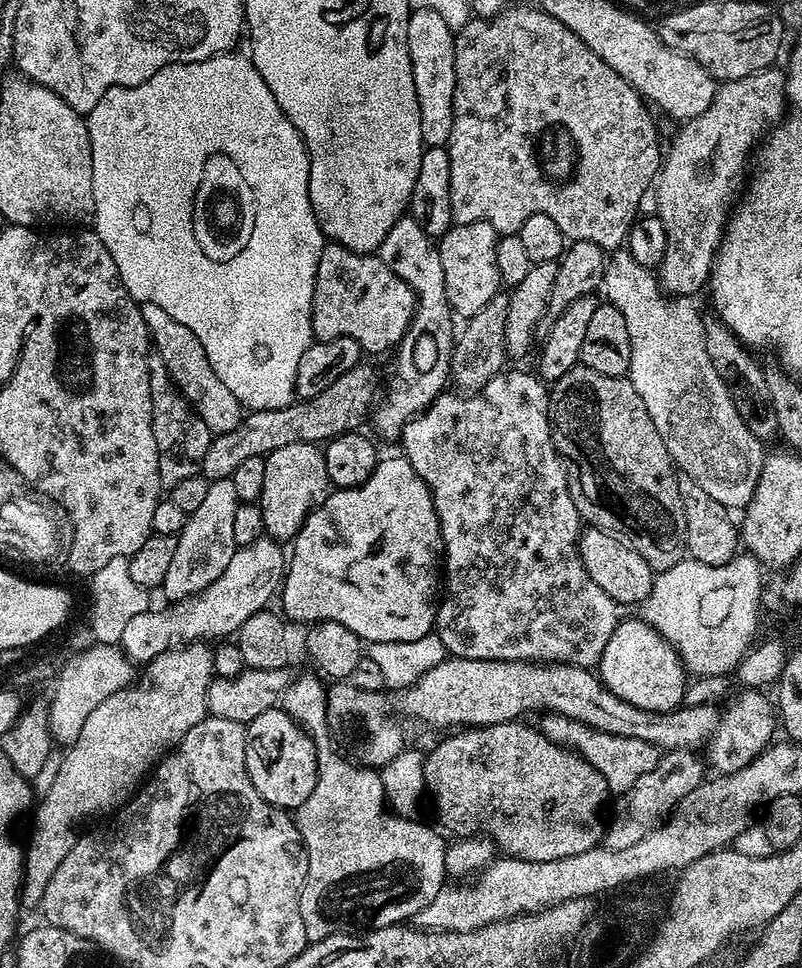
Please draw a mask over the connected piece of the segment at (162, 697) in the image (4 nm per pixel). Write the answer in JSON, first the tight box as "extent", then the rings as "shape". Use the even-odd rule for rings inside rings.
{"extent":[18,642,214,909],"shape":[[[197,642],[158,654],[158,658],[143,665],[141,672],[144,673],[141,676],[139,673],[135,682],[118,690],[118,694],[110,694],[110,698],[106,698],[106,702],[101,702],[90,713],[90,718],[86,718],[78,738],[65,751],[68,753],[61,758],[44,801],[41,804],[39,801],[35,805],[36,825],[32,828],[32,841],[29,842],[28,848],[26,844],[23,849],[24,871],[18,901],[21,909],[39,909],[40,899],[46,890],[46,882],[50,882],[54,870],[58,870],[62,858],[66,858],[66,854],[72,848],[74,833],[77,831],[75,828],[91,816],[100,816],[103,812],[112,814],[116,809],[124,807],[132,799],[145,777],[182,742],[182,738],[186,738],[186,734],[194,726],[198,726],[198,722],[202,722],[208,715],[208,687],[214,679],[213,649],[208,647],[207,643]]]}

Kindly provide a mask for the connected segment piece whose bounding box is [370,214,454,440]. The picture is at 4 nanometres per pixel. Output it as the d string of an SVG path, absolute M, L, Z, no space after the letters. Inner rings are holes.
M411 214L401 216L398 222L394 222L394 226L390 226L390 234L382 238L378 255L382 262L386 262L386 266L390 266L390 270L394 270L394 274L398 274L398 278L402 278L402 282L410 285L412 292L416 295L416 313L412 315L406 334L394 349L396 357L393 358L388 373L382 376L382 395L370 413L370 424L376 427L377 434L384 440L392 440L403 433L404 427L411 422L413 416L429 408L437 396L445 391L444 383L446 385L449 383L452 371L454 313L446 298L446 278L442 274L442 258L437 241L428 236L426 230L418 226L418 222L414 222Z

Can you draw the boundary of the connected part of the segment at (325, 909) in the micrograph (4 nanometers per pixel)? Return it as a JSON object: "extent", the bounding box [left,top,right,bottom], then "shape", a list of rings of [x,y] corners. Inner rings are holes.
{"extent":[282,675,446,941],"shape":[[[311,675],[312,676],[300,676],[297,680],[295,677],[295,679],[289,683],[288,689],[284,691],[282,697],[284,713],[295,723],[299,724],[316,744],[317,774],[316,781],[314,782],[314,790],[310,790],[310,798],[306,798],[306,802],[302,802],[302,806],[294,816],[296,826],[300,829],[300,839],[308,855],[306,878],[300,888],[300,909],[302,910],[302,922],[306,922],[306,934],[308,935],[309,941],[321,940],[327,936],[334,935],[335,932],[350,932],[353,934],[373,932],[374,930],[385,928],[391,924],[402,924],[411,921],[423,908],[430,906],[430,902],[434,902],[434,898],[446,884],[446,873],[444,870],[446,840],[443,840],[434,829],[427,828],[424,824],[419,824],[419,819],[400,816],[388,807],[388,799],[384,793],[384,782],[379,771],[365,768],[353,762],[351,759],[348,759],[349,761],[343,760],[343,758],[336,753],[338,744],[332,735],[331,728],[328,726],[328,715],[326,714],[326,702],[328,701],[326,684],[319,675]]]}

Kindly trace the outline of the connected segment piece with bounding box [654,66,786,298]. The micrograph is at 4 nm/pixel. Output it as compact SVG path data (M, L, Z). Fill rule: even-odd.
M763 68L741 80L723 81L716 89L714 102L698 118L681 123L680 133L669 148L667 145L654 184L654 212L666 226L666 254L662 254L658 279L669 297L691 297L691 292L709 283L724 225L741 191L750 157L765 133L779 124L786 112L786 76L778 69Z

